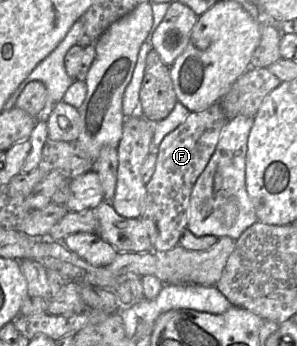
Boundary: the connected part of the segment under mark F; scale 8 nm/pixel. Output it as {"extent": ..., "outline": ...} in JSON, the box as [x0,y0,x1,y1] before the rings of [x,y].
{"extent":[141,103,227,252],"outline":[[[220,103],[213,104],[202,111],[191,112],[185,122],[161,141],[154,174],[146,184],[146,200],[141,215],[153,252],[165,252],[179,244],[188,224],[194,184],[211,159],[227,121]]]}

